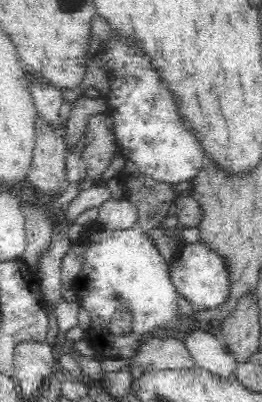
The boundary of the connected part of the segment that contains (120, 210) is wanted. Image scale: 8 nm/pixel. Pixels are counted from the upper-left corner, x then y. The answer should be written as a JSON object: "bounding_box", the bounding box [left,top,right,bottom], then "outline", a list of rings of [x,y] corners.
{"bounding_box":[97,198,138,231],"outline":[[[110,198],[99,206],[97,222],[111,231],[138,227],[137,206],[128,198],[120,200]]]}

